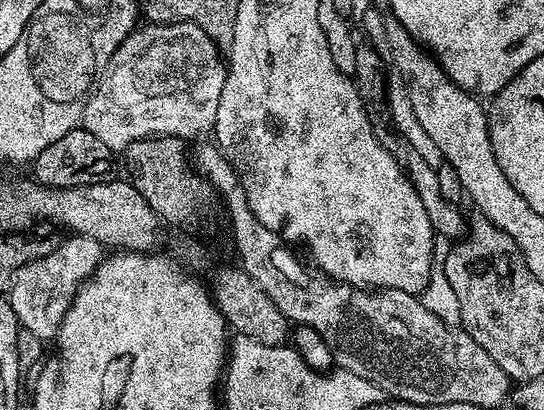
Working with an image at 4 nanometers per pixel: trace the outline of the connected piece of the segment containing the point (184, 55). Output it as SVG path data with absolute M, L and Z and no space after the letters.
M166 21L137 27L114 51L100 83L88 98L82 127L106 143L113 151L127 151L130 143L147 137L179 137L189 139L199 133L211 134L218 119L218 99L226 83L225 58L215 45L213 34L207 33L193 21Z

